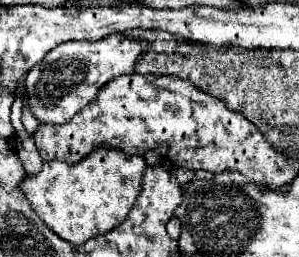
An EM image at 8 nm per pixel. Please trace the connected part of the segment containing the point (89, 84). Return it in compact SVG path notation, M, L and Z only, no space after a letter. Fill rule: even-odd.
M112 34L112 38L102 38L100 42L70 42L70 54L50 52L40 66L32 68L26 78L26 92L32 114L42 124L66 124L76 112L80 112L86 104L90 104L98 90L106 86L110 80L122 74L134 74L134 66L140 54L148 50L148 44L140 38L128 38L126 34ZM70 56L68 66L60 66L62 58Z

